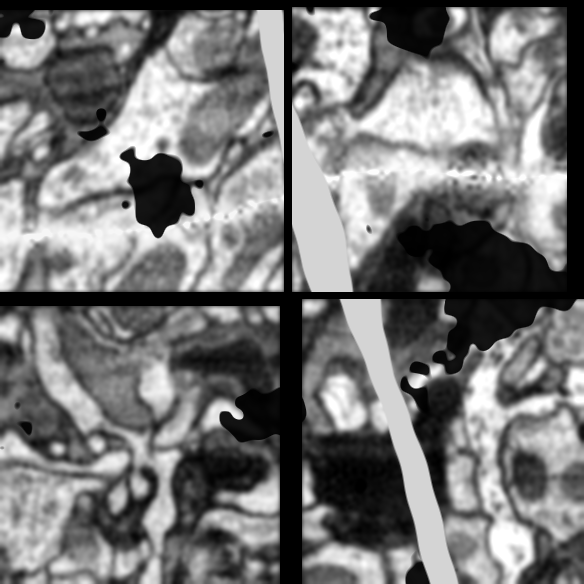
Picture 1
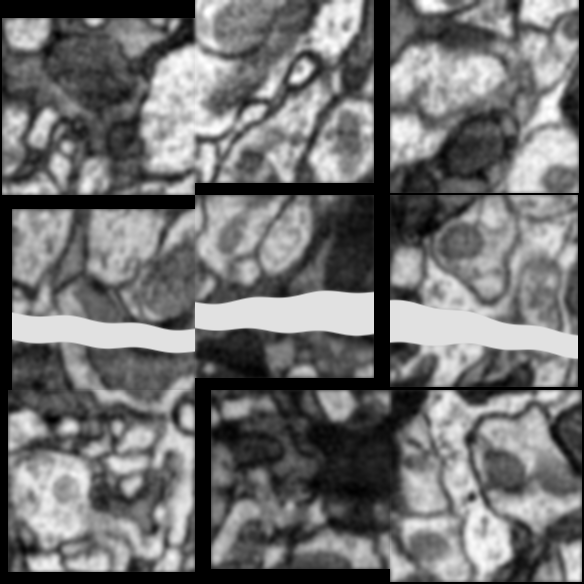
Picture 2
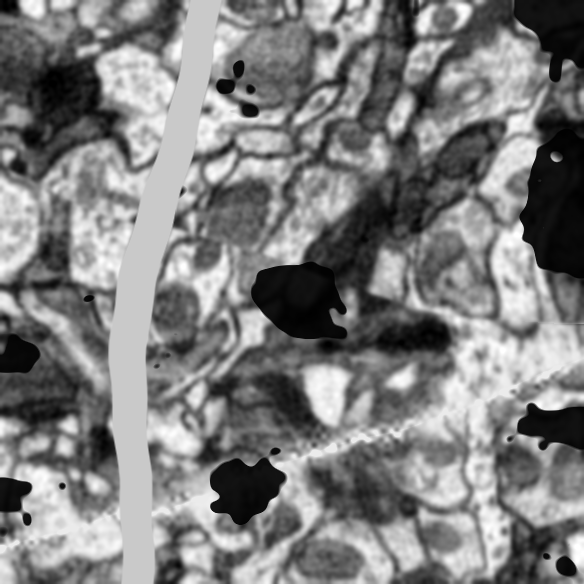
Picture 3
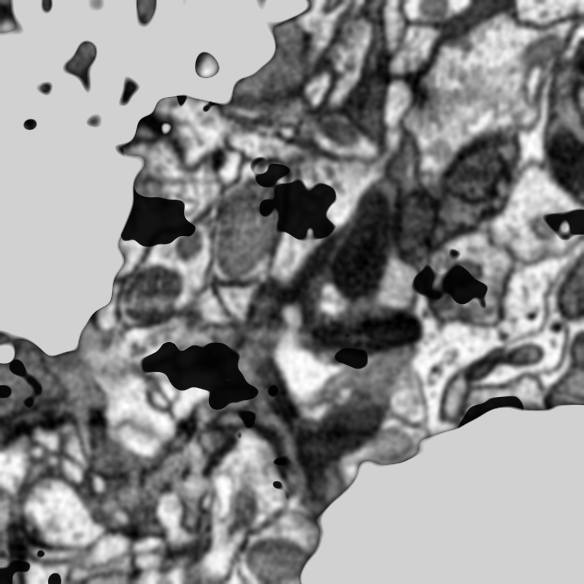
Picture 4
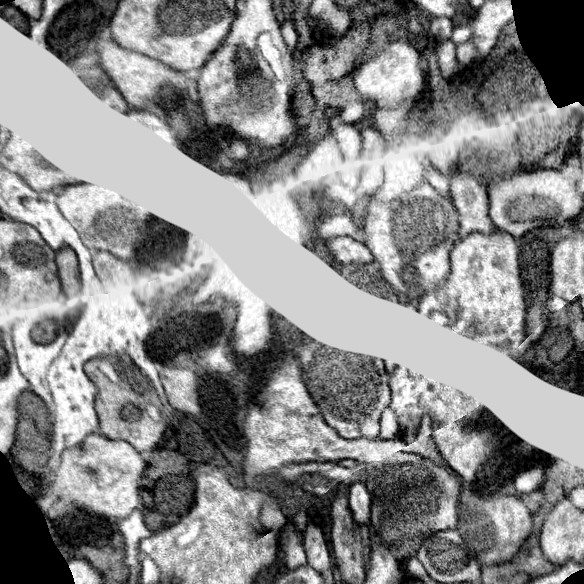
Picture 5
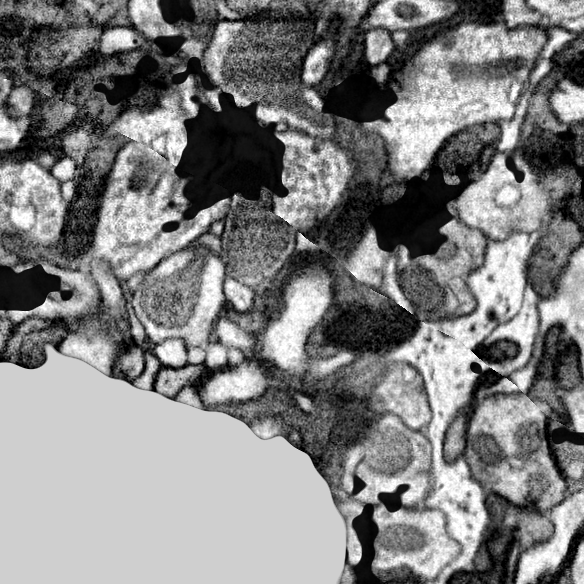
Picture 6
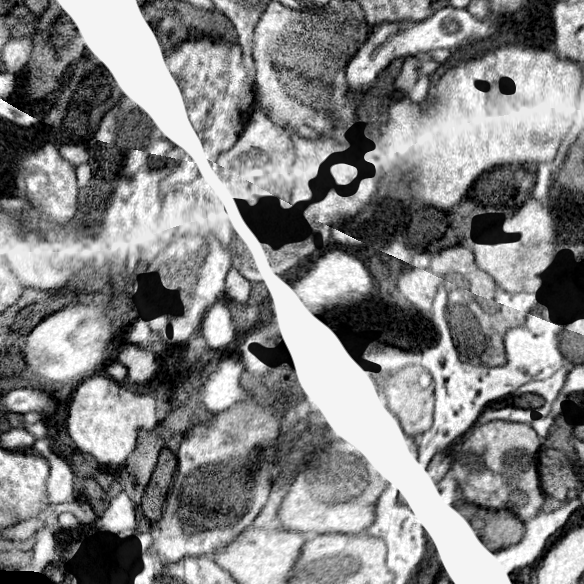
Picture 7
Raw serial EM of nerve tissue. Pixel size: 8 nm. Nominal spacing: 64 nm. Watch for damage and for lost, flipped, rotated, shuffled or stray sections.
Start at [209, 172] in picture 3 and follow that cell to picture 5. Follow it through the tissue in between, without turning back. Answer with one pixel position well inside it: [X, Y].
[389, 428]

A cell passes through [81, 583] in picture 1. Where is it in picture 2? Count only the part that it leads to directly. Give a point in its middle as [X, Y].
[96, 563]

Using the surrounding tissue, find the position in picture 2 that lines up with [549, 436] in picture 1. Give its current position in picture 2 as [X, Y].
[525, 438]

